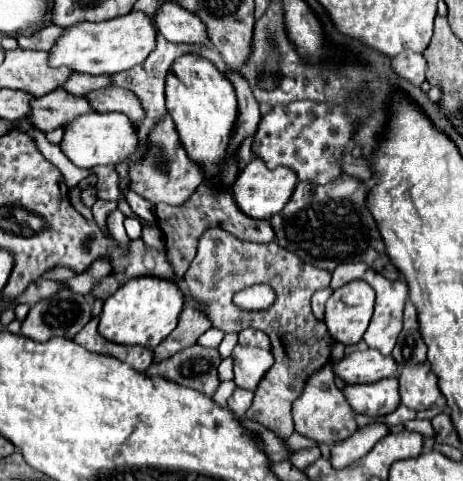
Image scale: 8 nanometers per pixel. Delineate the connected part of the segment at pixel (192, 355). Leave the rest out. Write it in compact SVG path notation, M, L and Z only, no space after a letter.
M199 345L187 347L179 351L179 355L173 355L171 359L151 365L145 375L149 377L163 377L177 385L201 391L205 395L213 395L219 387L217 379L217 367L221 363L221 357L217 349L205 349Z

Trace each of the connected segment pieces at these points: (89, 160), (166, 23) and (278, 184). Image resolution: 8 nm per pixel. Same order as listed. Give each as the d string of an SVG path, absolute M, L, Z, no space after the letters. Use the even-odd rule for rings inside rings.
M87 113L79 115L71 123L63 125L65 133L59 143L61 151L81 169L91 169L97 165L115 165L125 161L127 155L137 151L137 135L133 123L119 113Z
M165 1L155 13L157 31L171 43L207 43L207 29L199 17L175 1Z
M253 159L237 177L237 181L231 185L233 199L237 207L251 219L269 219L271 215L279 213L289 197L293 195L293 189L297 185L297 175L287 169L287 167L277 167L277 169L267 169L267 165L261 159Z

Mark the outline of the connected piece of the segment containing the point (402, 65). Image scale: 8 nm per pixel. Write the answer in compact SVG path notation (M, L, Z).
M403 51L403 53L399 53L399 55L395 55L395 57L391 59L391 67L393 67L393 71L395 71L399 77L411 81L411 83L417 85L417 87L425 81L427 63L425 63L425 59L423 59L421 53Z

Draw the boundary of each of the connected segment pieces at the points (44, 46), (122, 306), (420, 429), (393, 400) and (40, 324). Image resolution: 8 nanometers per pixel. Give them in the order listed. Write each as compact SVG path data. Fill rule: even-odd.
M47 25L39 31L35 31L33 35L25 37L25 35L19 35L17 41L19 41L19 47L21 49L37 49L37 51L47 51L51 49L51 43L55 41L55 37L59 37L59 31L61 27L55 27L55 25Z
M135 277L123 283L121 289L103 303L103 311L99 315L99 333L111 343L155 349L177 327L183 307L185 293L177 283L155 277Z
M413 419L413 421L405 421L405 423L403 423L403 427L405 427L405 429L409 429L409 431L417 431L417 433L421 433L421 435L427 435L427 437L433 437L433 435L435 435L435 431L433 431L433 427L431 427L431 423L429 423L427 419Z
M387 377L369 385L347 385L343 393L355 413L369 417L387 415L401 403L399 383L395 377Z
M57 291L55 295L35 303L21 325L21 333L33 341L47 341L51 337L73 339L91 319L91 305L83 295L71 291Z

